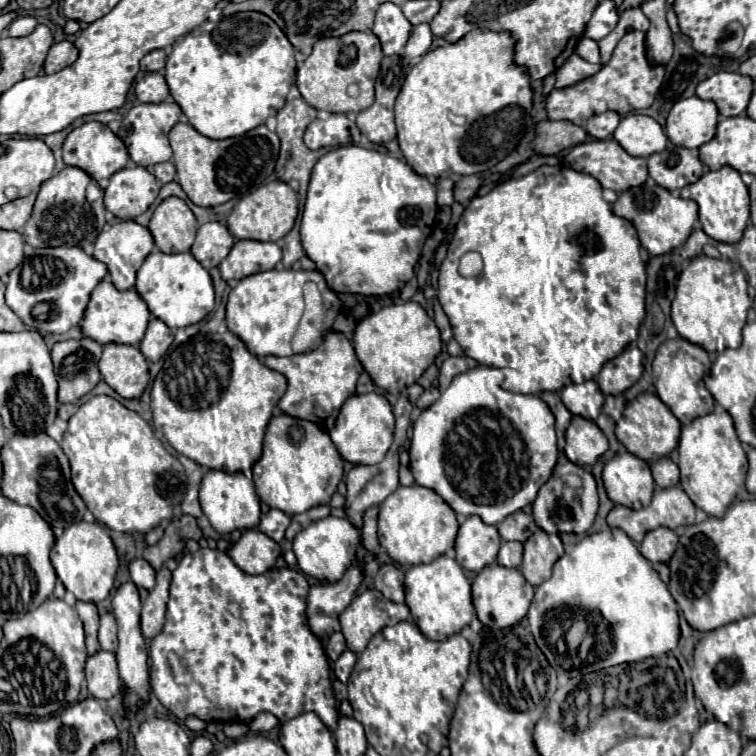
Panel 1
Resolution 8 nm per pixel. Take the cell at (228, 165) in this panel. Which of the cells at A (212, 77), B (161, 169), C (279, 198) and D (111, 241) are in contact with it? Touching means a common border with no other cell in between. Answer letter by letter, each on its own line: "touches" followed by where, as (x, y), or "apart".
A: touches (222, 138)
B: touches (175, 168)
C: touches (255, 189)
D: apart

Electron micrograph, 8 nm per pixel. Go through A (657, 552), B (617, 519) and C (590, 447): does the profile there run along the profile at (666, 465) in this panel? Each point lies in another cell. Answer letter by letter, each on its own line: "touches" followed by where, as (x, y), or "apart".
A: apart
B: touches (667, 487)
C: apart

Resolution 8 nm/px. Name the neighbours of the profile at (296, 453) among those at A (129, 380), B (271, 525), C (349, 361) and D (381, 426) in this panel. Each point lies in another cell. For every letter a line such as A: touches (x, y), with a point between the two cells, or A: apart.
A: apart
B: touches (282, 511)
C: touches (304, 419)
D: touches (336, 448)

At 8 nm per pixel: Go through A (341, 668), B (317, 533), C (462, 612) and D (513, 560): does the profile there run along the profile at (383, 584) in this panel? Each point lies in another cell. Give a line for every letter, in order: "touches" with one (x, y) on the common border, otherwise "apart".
A: apart
B: apart
C: touches (403, 587)
D: apart

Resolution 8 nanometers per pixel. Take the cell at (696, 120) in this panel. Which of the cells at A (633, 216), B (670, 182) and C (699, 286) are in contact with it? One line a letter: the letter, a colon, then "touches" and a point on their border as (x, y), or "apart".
A: apart
B: touches (683, 146)
C: apart

